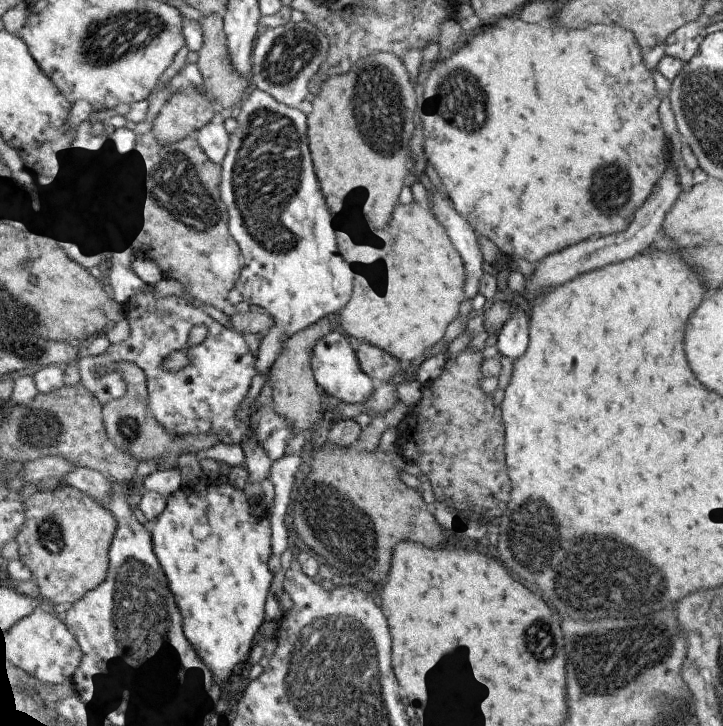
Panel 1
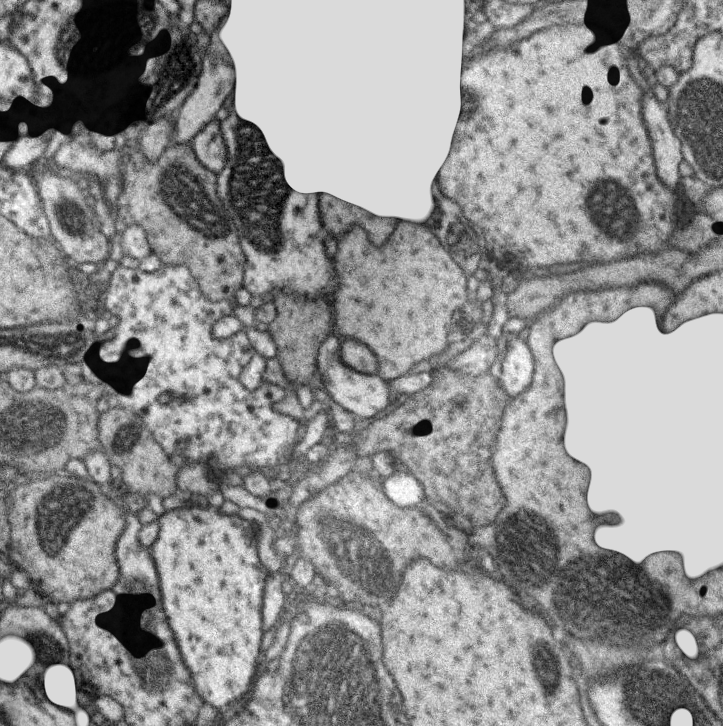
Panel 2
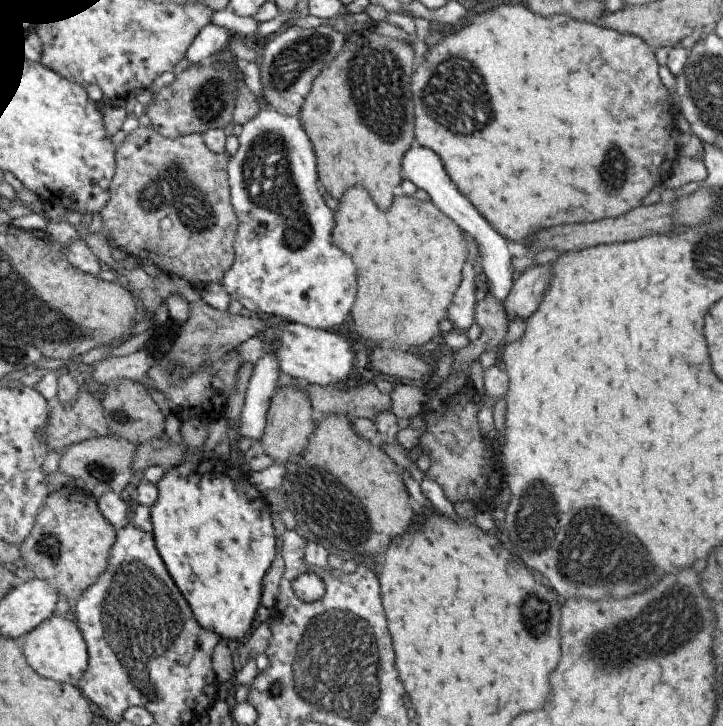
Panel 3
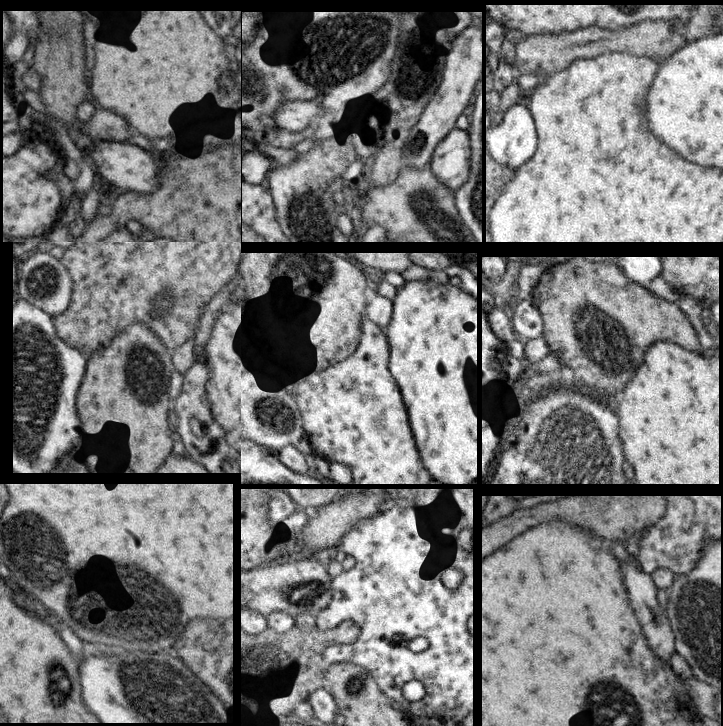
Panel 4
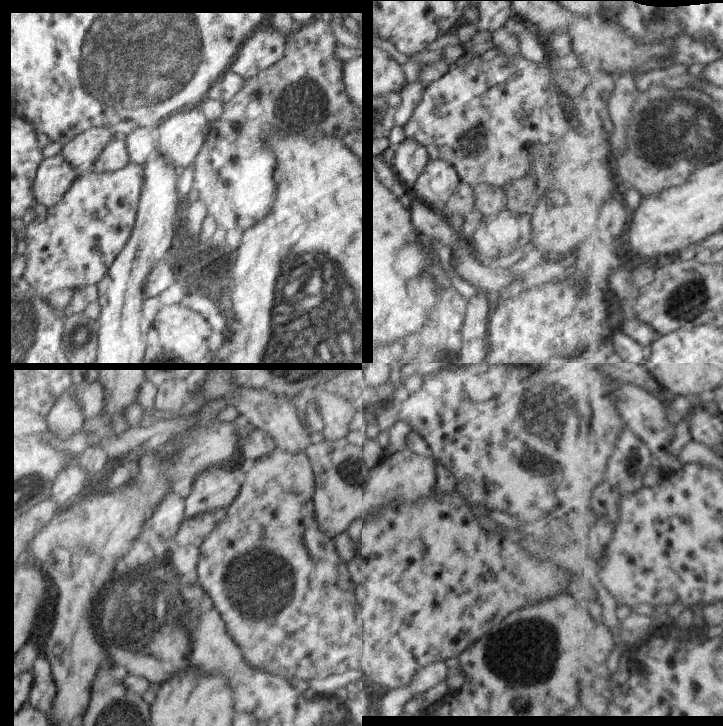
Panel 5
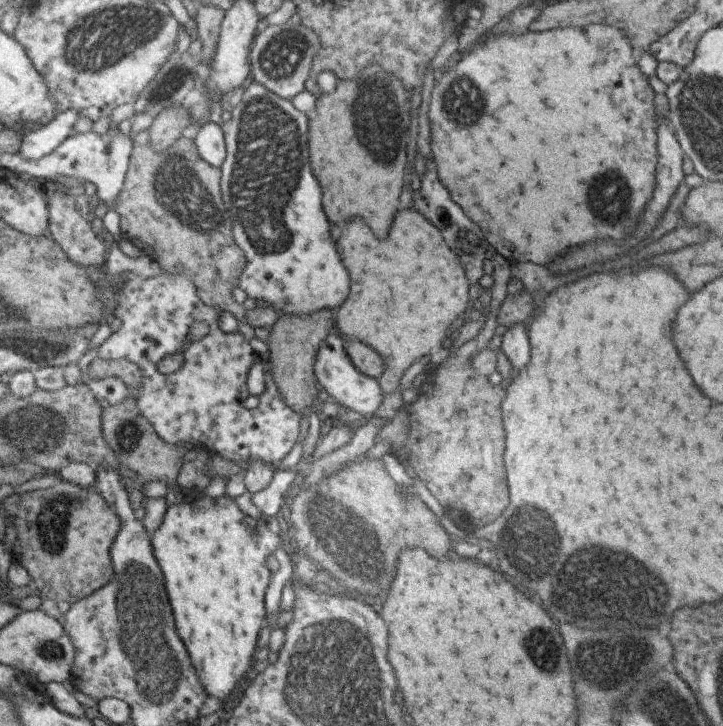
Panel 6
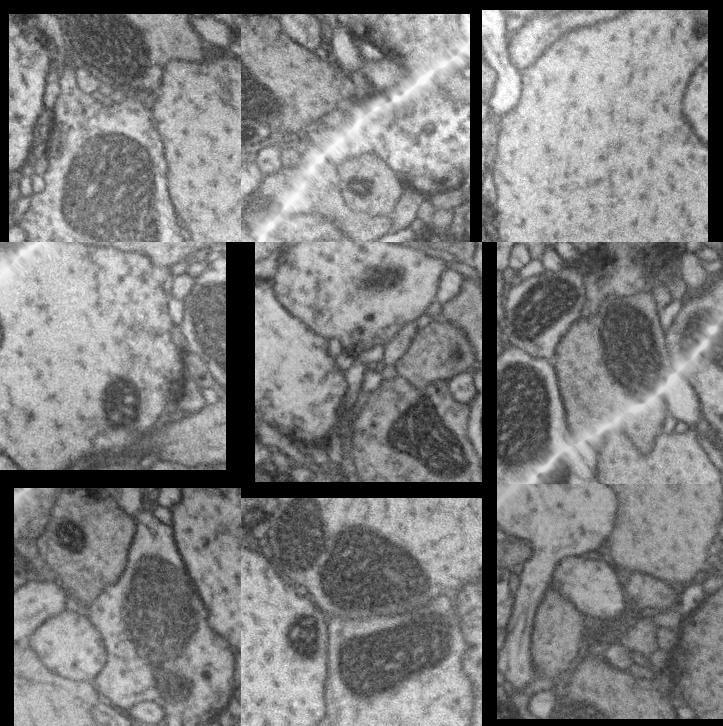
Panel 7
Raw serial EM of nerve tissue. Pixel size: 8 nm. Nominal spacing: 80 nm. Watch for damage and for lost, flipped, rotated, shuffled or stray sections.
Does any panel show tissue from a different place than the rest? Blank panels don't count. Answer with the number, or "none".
5

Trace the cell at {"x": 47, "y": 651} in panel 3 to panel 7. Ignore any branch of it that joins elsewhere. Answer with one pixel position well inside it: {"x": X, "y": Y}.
{"x": 68, "y": 644}

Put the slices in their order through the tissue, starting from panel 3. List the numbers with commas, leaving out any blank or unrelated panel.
3, 7, 1, 6, 2, 4

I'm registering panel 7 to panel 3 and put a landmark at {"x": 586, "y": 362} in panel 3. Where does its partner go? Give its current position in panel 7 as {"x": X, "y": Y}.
{"x": 577, "y": 123}

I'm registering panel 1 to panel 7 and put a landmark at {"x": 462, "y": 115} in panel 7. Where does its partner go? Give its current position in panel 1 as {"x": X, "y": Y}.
{"x": 227, "y": 350}

